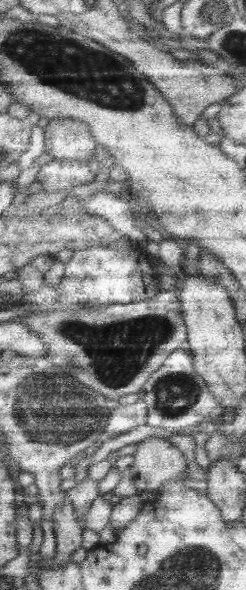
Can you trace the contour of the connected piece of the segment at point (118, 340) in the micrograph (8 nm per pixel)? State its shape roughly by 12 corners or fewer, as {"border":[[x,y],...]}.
{"border":[[179,290],[27,314],[47,358],[105,400],[141,394],[181,348]]}

